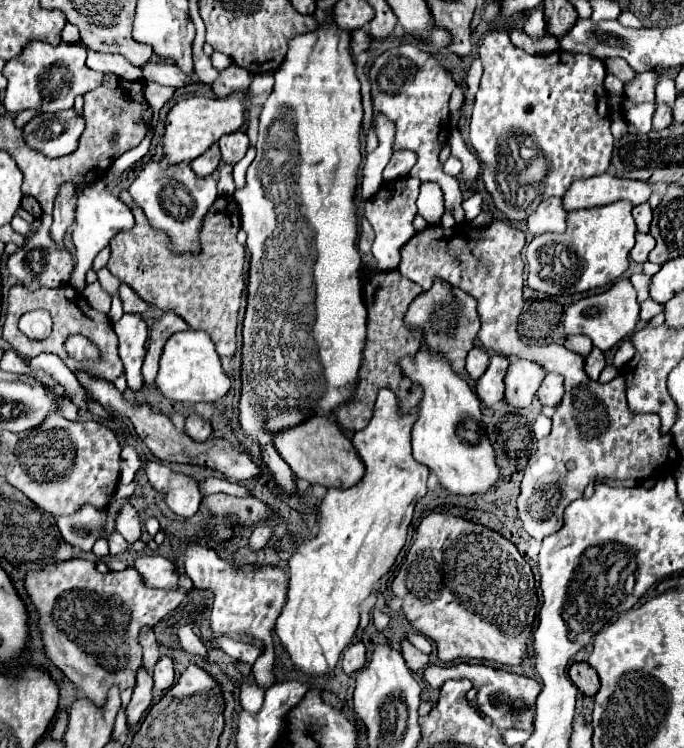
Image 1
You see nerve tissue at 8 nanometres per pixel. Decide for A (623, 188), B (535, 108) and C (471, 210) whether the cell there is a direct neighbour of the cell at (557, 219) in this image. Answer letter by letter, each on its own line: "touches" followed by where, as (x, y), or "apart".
A: touches (561, 204)
B: touches (539, 203)
C: apart

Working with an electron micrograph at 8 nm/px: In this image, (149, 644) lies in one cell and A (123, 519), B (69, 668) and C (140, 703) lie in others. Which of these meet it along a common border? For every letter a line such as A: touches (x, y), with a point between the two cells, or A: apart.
A: apart
B: touches (140, 644)
C: touches (146, 669)

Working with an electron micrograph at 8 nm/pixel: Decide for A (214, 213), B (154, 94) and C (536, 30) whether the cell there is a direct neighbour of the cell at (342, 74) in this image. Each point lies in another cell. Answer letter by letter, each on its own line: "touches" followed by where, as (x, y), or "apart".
A: touches (238, 210)
B: apart
C: apart

